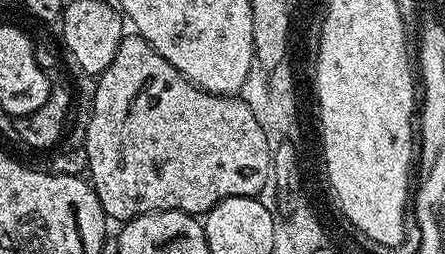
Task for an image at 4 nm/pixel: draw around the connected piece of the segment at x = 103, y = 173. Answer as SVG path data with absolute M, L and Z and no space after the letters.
M131 32L124 36L117 48L117 56L113 56L113 64L109 64L109 68L105 68L105 72L98 75L96 82L99 83L95 86L95 99L91 102L91 119L87 122L87 143L85 143L87 174L91 185L95 187L95 194L98 196L101 208L108 219L130 220L158 210L180 210L186 214L203 216L223 198L232 198L233 196L254 198L262 195L262 190L269 186L269 179L272 177L272 143L262 130L261 124L257 122L257 117L253 116L253 112L243 102L243 99L239 96L226 94L210 94L202 90L200 86L194 86L192 82L187 81L184 74L177 72L177 68L173 68L173 64L169 64L169 60L165 60L159 55L138 34Z

